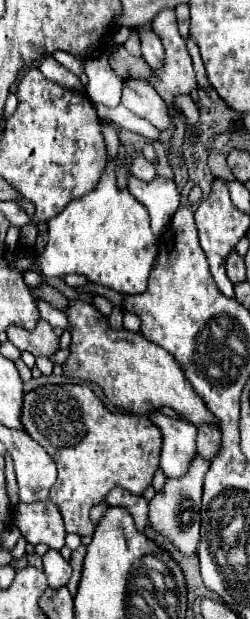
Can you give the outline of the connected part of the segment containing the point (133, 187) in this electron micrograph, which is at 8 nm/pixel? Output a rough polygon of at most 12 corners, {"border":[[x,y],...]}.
{"border":[[130,176],[128,190],[150,214],[156,238],[170,226],[180,194],[174,180],[144,182]]}

